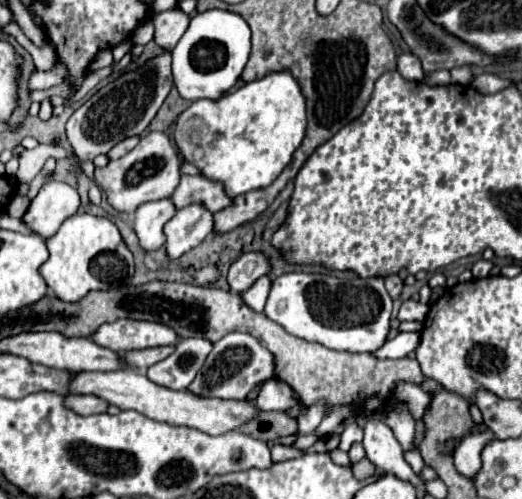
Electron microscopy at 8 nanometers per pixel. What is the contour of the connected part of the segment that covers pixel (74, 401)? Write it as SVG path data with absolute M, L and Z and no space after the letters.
M67 395L65 405L79 415L93 415L93 413L107 413L107 403L93 395Z

